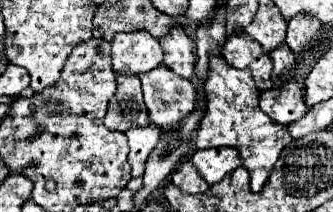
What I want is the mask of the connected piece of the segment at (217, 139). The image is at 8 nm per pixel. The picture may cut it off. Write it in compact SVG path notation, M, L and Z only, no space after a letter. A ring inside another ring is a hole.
M213 56L209 60L211 72L205 82L205 96L207 96L207 110L205 118L197 128L195 146L209 148L209 146L233 146L243 156L243 166L249 170L251 176L251 190L259 192L271 170L281 154L281 148L293 140L287 132L287 126L273 122L265 112L259 108L259 90L253 84L249 70L237 70L229 66L223 58Z

